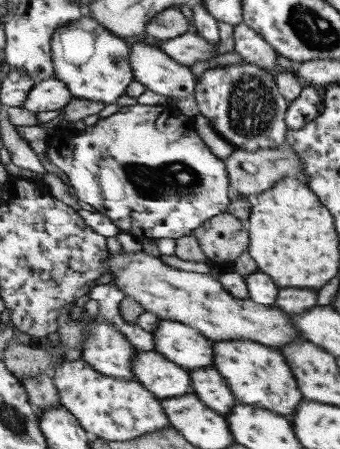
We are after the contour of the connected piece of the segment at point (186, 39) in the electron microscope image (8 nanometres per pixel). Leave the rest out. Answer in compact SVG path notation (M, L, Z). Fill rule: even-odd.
M190 31L172 40L158 41L156 45L176 62L188 67L202 60L213 65L212 58L216 56L216 48L218 48L216 44L207 41L197 32Z

